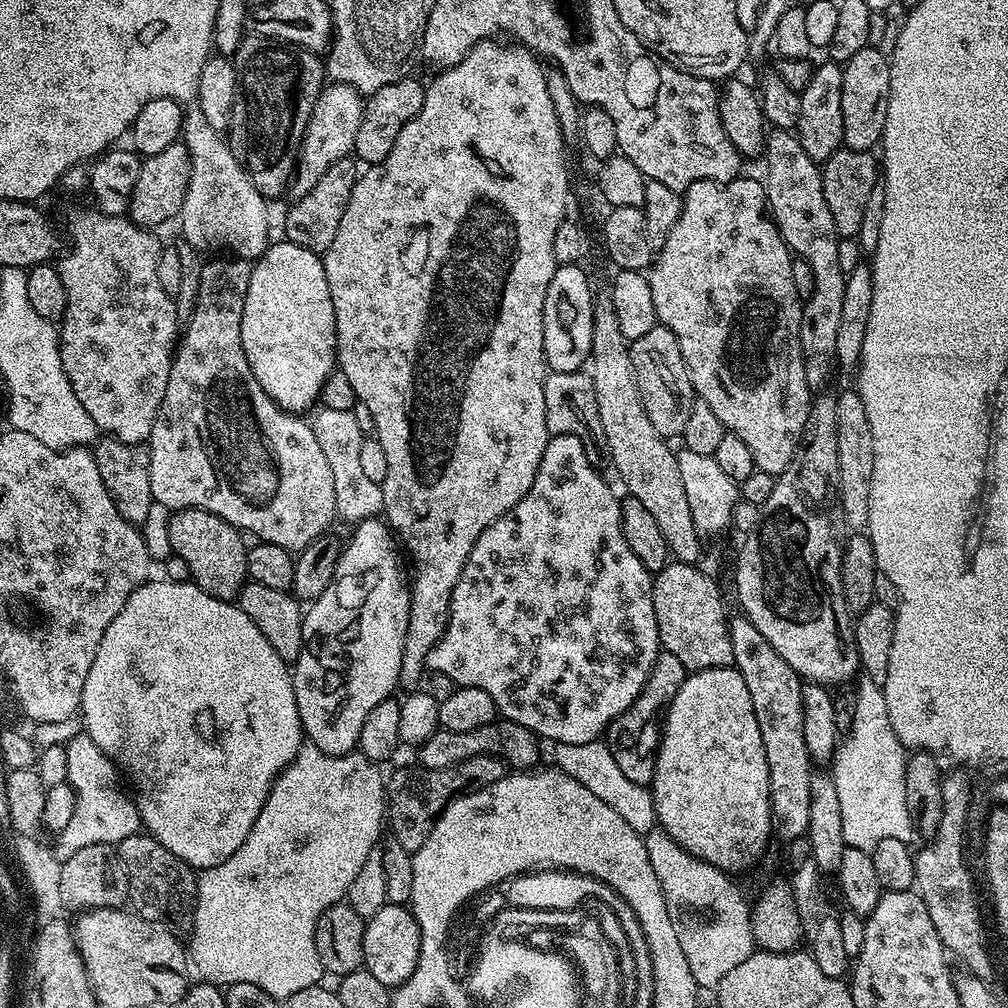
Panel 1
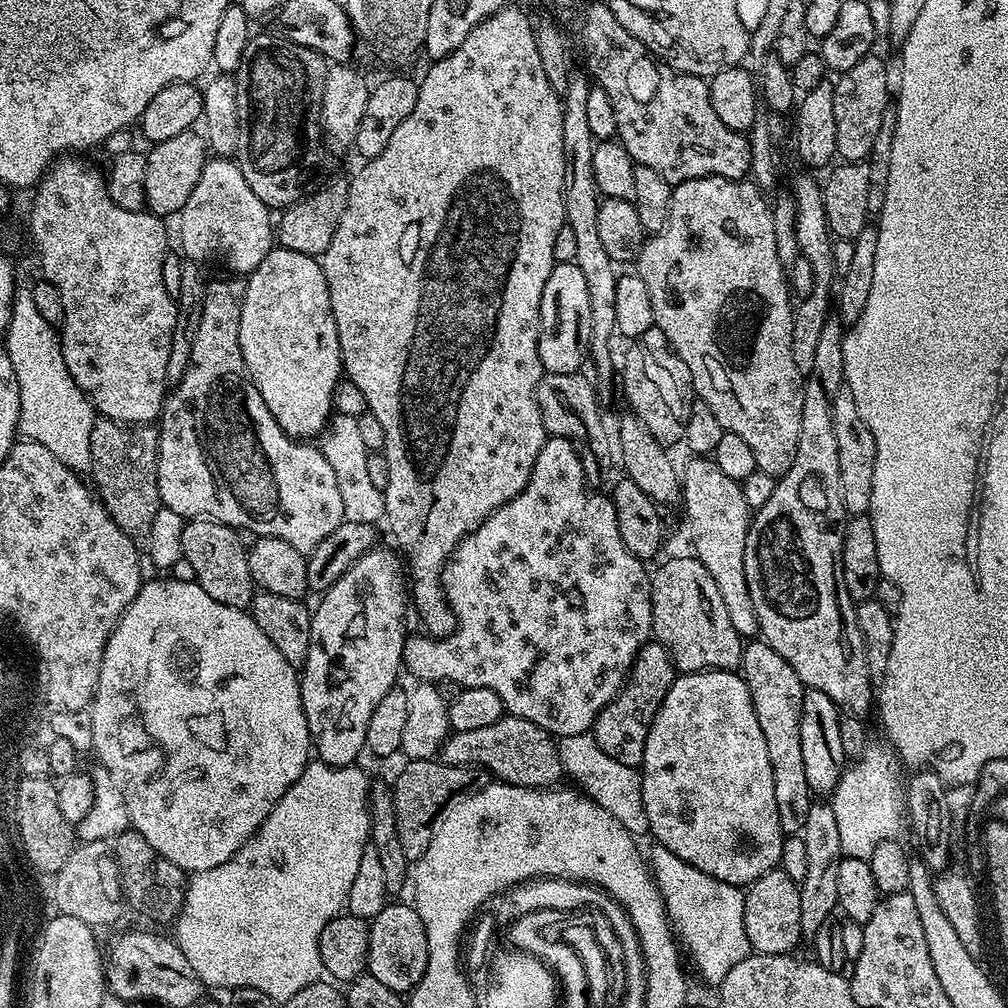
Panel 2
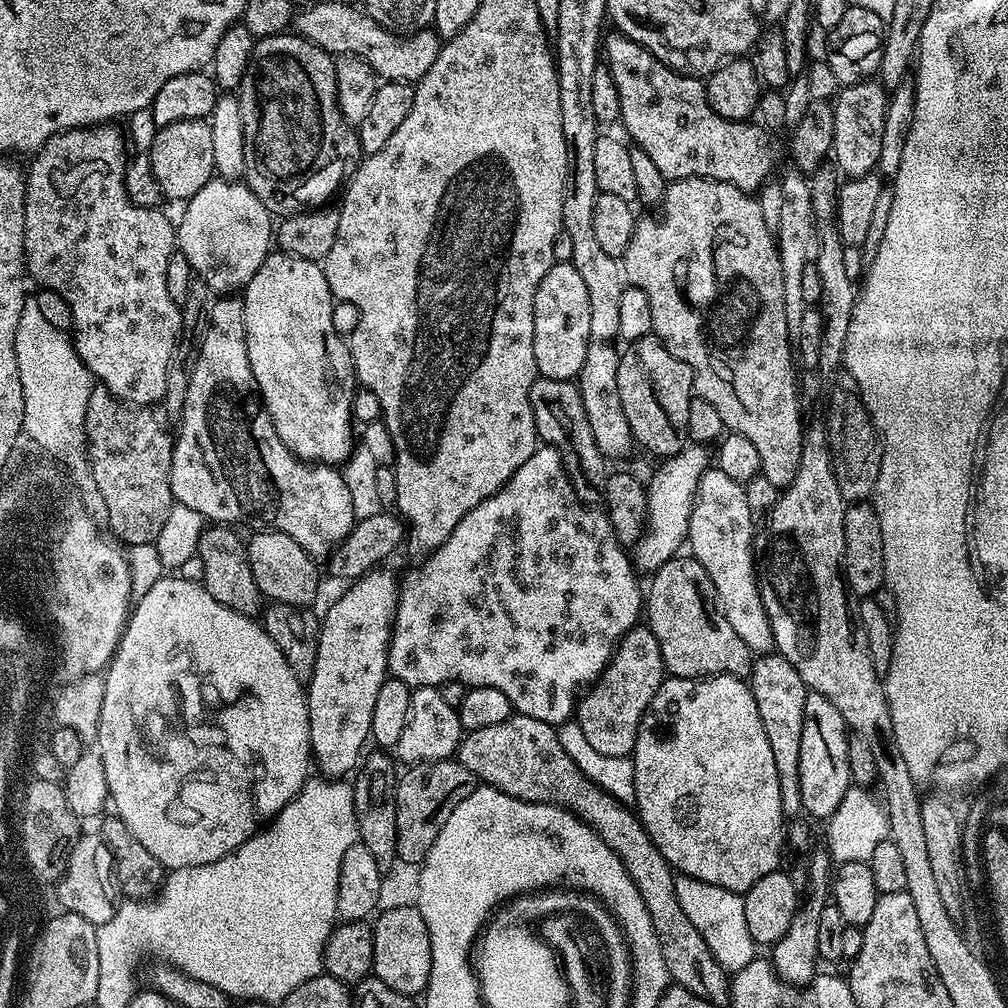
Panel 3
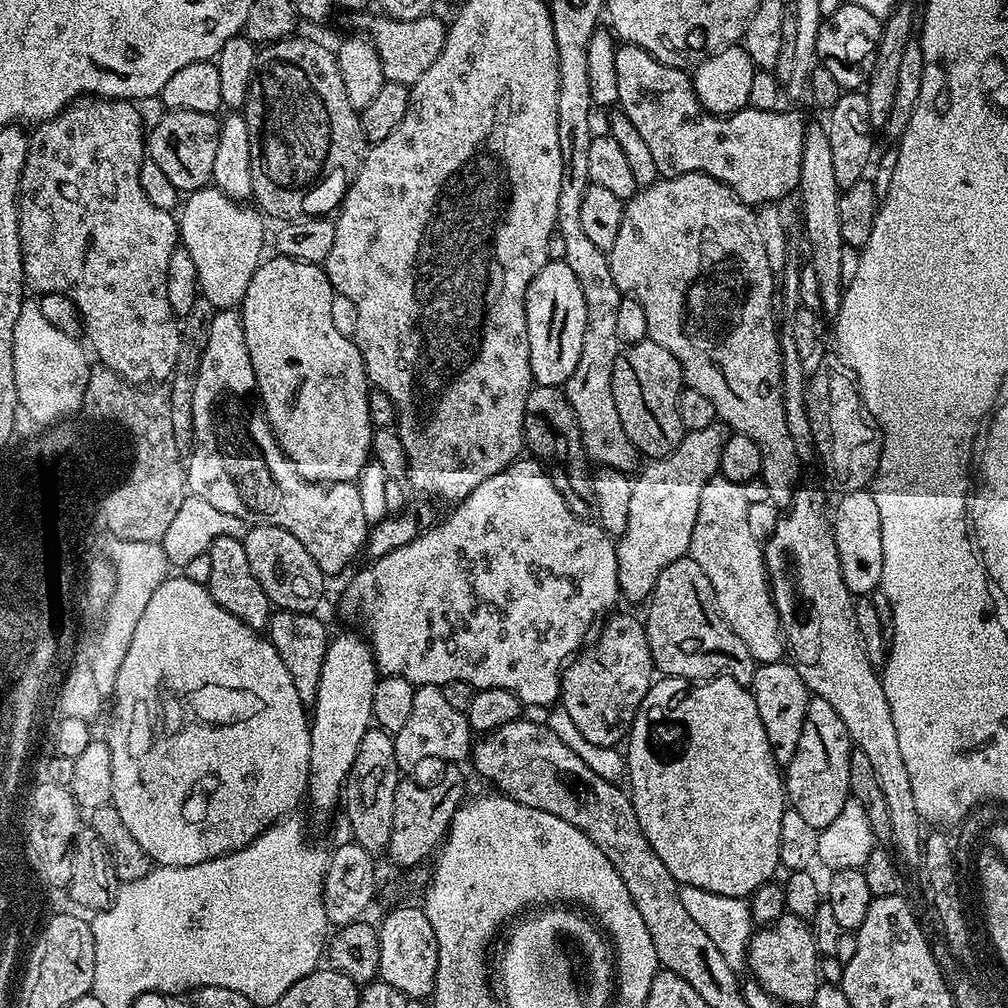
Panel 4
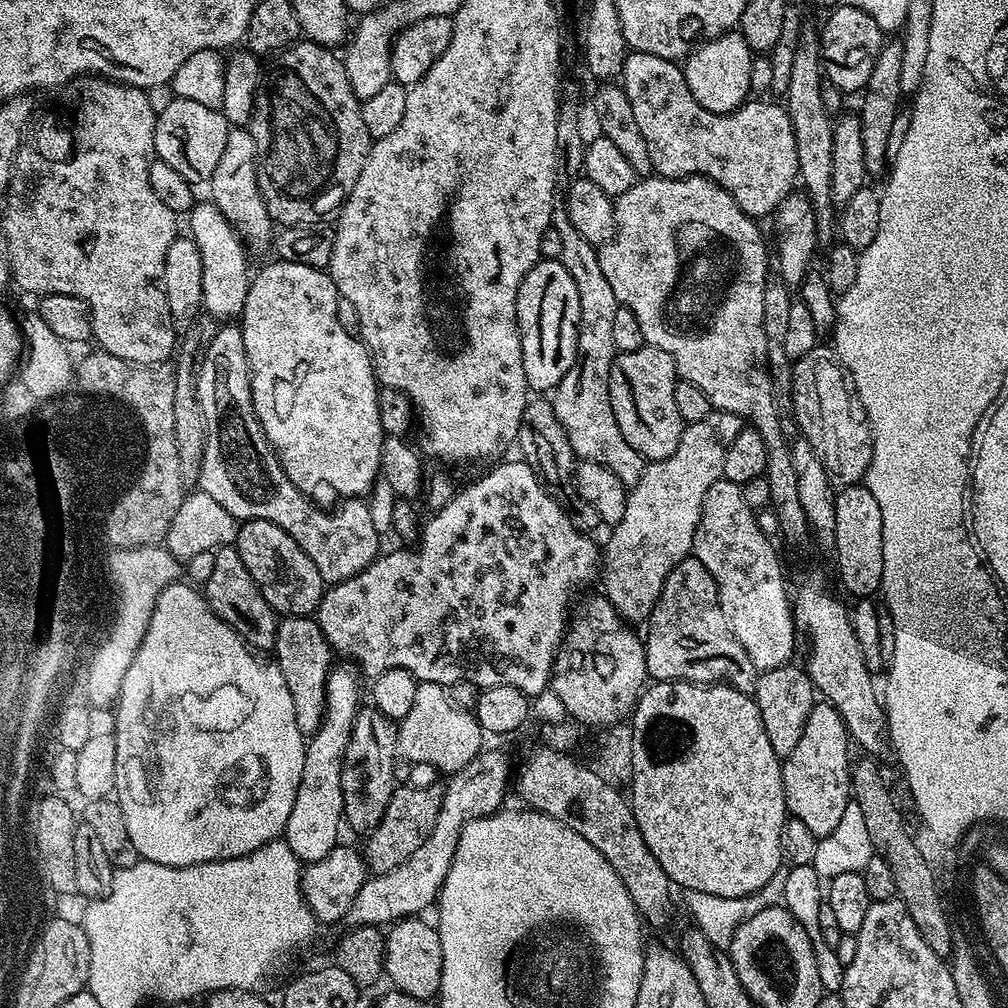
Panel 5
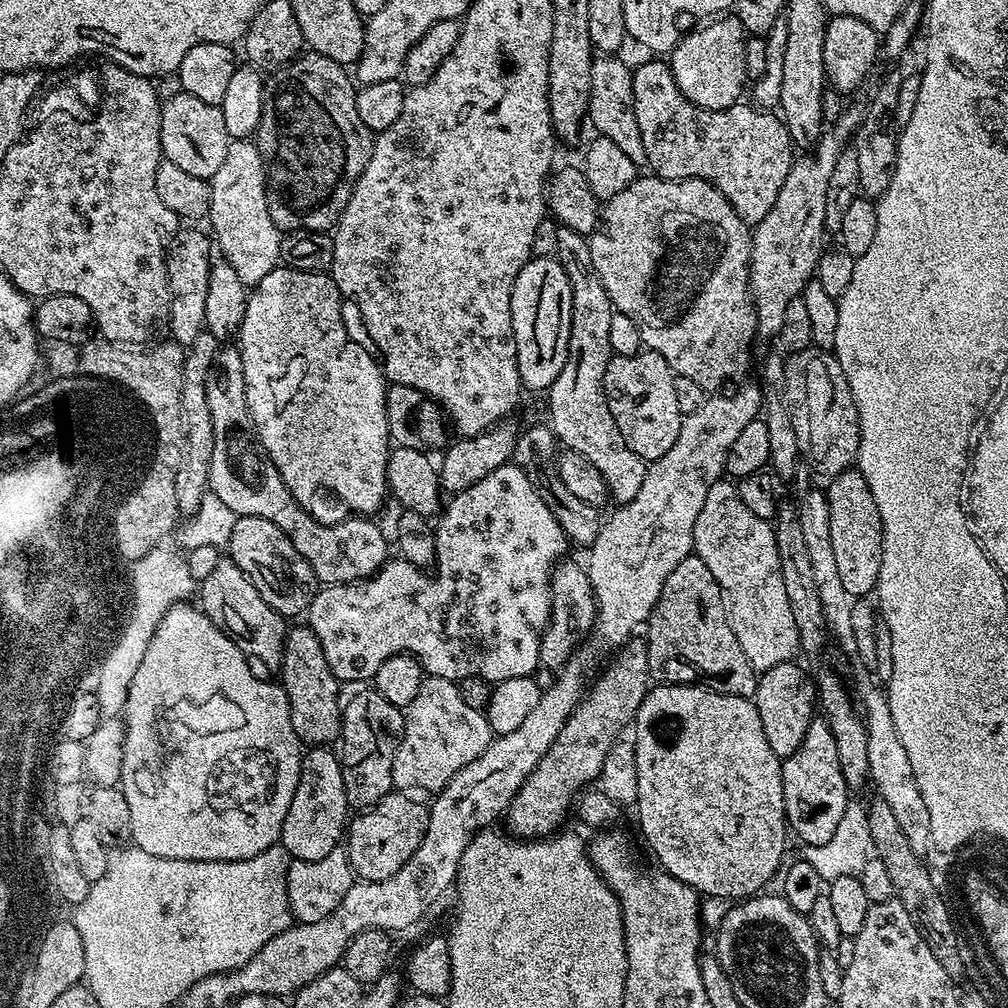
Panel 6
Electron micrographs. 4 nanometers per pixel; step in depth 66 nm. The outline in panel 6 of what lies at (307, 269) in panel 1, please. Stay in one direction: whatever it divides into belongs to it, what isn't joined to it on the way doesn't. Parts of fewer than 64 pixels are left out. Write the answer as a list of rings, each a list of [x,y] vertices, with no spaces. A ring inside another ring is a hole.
[[[278,266],[274,270],[270,270],[270,274],[266,274],[266,278],[262,278],[262,282],[255,284],[247,297],[247,302],[244,321],[238,333],[238,347],[242,358],[246,406],[252,419],[256,439],[260,441],[265,456],[276,467],[282,482],[299,504],[307,505],[308,499],[319,488],[325,488],[326,491],[333,492],[352,511],[349,513],[359,514],[364,518],[379,513],[385,507],[386,497],[389,495],[388,479],[386,478],[386,462],[390,451],[390,441],[386,430],[386,381],[377,357],[371,351],[368,353],[358,341],[352,340],[351,334],[348,333],[348,328],[344,325],[343,306],[345,307],[345,305],[342,303],[340,291],[336,289],[331,275]]]

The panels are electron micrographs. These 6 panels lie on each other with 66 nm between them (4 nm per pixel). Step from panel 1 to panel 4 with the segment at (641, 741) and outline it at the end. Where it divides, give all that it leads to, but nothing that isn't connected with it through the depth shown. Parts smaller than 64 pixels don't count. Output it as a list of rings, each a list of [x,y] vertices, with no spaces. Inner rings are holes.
[[[616,615],[605,619],[609,620],[596,644],[589,643],[560,673],[559,703],[587,741],[610,748],[617,747],[627,737],[642,698],[646,698],[654,682],[650,642],[643,619]]]

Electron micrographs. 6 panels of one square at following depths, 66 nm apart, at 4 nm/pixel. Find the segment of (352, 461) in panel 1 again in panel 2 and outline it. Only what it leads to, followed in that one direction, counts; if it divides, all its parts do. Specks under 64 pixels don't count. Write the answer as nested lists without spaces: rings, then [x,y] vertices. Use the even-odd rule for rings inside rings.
[[[333,415],[328,421],[328,427],[323,433],[322,451],[326,462],[334,470],[334,478],[338,481],[338,494],[342,494],[342,510],[345,521],[362,522],[375,525],[385,519],[384,489],[372,485],[369,479],[367,458],[369,455],[366,442],[362,442],[358,422],[355,416]]]

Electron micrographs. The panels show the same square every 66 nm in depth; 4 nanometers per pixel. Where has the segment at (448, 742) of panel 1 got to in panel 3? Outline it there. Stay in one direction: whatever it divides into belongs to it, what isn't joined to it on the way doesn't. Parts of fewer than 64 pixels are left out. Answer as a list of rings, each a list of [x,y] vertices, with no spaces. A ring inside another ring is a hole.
[[[514,714],[506,718],[506,722],[464,732],[454,756],[462,766],[466,766],[466,770],[470,770],[470,774],[476,776],[481,785],[502,790],[522,802],[557,804],[559,808],[567,808],[586,821],[602,838],[602,842],[618,854],[634,886],[638,886],[642,902],[646,902],[646,910],[650,910],[650,918],[654,918],[654,930],[658,930],[658,942],[662,942],[666,968],[672,975],[671,983],[710,1001],[713,1006],[729,1003],[729,973],[718,966],[714,954],[710,954],[710,946],[702,942],[702,934],[698,934],[690,918],[686,918],[678,902],[674,870],[666,858],[662,858],[658,846],[654,846],[635,811],[584,776],[562,748],[553,725],[538,722],[538,718]]]

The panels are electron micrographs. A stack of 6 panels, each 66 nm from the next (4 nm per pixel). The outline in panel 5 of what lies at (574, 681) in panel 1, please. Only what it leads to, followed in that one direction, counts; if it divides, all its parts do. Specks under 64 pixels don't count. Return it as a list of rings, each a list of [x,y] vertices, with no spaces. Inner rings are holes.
[[[505,459],[500,462],[505,464],[497,463],[492,466],[497,468],[490,469],[485,476],[478,477],[473,484],[466,485],[464,489],[461,487],[446,506],[431,513],[418,537],[418,543],[415,545],[416,552],[385,551],[377,556],[366,570],[362,570],[354,578],[331,585],[325,591],[324,597],[321,598],[315,610],[314,619],[318,622],[318,626],[322,626],[322,634],[326,634],[326,642],[337,657],[345,656],[346,659],[353,660],[348,662],[355,665],[361,673],[364,671],[368,678],[378,677],[391,668],[401,668],[422,683],[438,683],[447,686],[459,680],[465,680],[474,682],[482,690],[490,686],[514,686],[530,698],[536,697],[549,687],[552,663],[556,657],[556,651],[560,648],[560,642],[566,635],[566,617],[569,615],[568,591],[571,590],[572,584],[592,580],[595,576],[597,579],[602,552],[598,544],[596,548],[595,542],[591,540],[593,537],[589,533],[580,532],[573,526],[568,515],[554,502],[548,489],[536,477],[531,466],[524,463],[523,459],[515,459]]]

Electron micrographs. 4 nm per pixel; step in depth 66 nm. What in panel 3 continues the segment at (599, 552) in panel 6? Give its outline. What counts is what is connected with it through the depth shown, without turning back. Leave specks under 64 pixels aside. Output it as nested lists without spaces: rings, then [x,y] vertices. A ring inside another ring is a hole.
[[[692,442],[684,447],[678,455],[667,457],[661,464],[664,465],[653,474],[652,481],[647,481],[646,484],[648,527],[644,529],[643,538],[634,546],[635,567],[641,573],[645,572],[644,574],[658,571],[685,547],[698,482],[704,471],[710,466],[710,452],[705,445]]]

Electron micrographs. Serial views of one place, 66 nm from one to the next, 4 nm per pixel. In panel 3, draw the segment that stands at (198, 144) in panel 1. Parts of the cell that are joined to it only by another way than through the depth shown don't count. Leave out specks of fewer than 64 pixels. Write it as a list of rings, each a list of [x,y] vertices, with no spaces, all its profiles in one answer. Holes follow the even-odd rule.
[[[213,178],[183,205],[184,217],[175,225],[178,250],[192,267],[193,273],[216,294],[236,294],[254,278],[258,266],[274,248],[274,217],[249,190],[247,183]]]

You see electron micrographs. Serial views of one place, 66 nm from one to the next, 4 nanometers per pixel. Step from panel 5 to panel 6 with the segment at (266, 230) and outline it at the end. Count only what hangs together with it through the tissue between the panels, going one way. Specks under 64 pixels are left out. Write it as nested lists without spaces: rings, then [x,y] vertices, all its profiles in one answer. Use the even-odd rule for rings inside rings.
[[[251,139],[232,140],[226,150],[226,159],[222,161],[222,166],[218,166],[218,174],[211,178],[212,193],[210,194],[210,210],[208,211],[207,223],[212,223],[210,227],[211,235],[214,237],[215,247],[222,255],[223,263],[230,265],[234,274],[245,286],[255,286],[270,274],[280,264],[280,238],[281,231],[278,226],[274,226],[274,218],[270,218],[268,209],[268,180],[264,177],[264,163],[262,154],[258,146]]]

